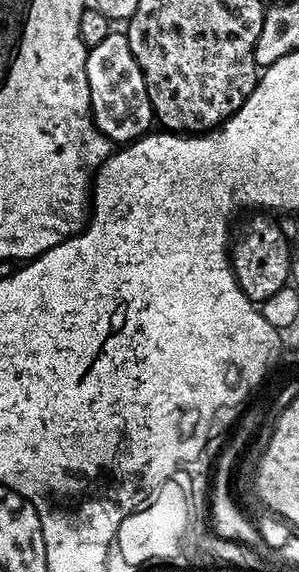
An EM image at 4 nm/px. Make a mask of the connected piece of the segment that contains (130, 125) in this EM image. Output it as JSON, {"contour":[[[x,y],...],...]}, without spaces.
{"contour":[[[113,32],[94,44],[86,60],[86,80],[90,80],[90,104],[92,119],[97,128],[114,144],[127,144],[143,138],[154,126],[150,96],[146,92],[146,80],[134,52],[130,52],[127,33]]]}

